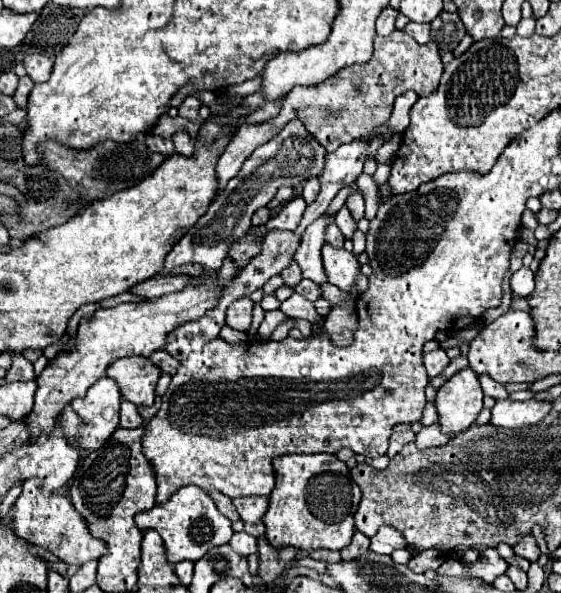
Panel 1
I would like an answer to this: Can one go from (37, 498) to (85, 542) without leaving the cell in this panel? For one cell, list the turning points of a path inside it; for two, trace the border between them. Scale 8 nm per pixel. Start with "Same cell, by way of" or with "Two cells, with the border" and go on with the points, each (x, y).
Same cell, by way of (65, 516), (77, 527)

